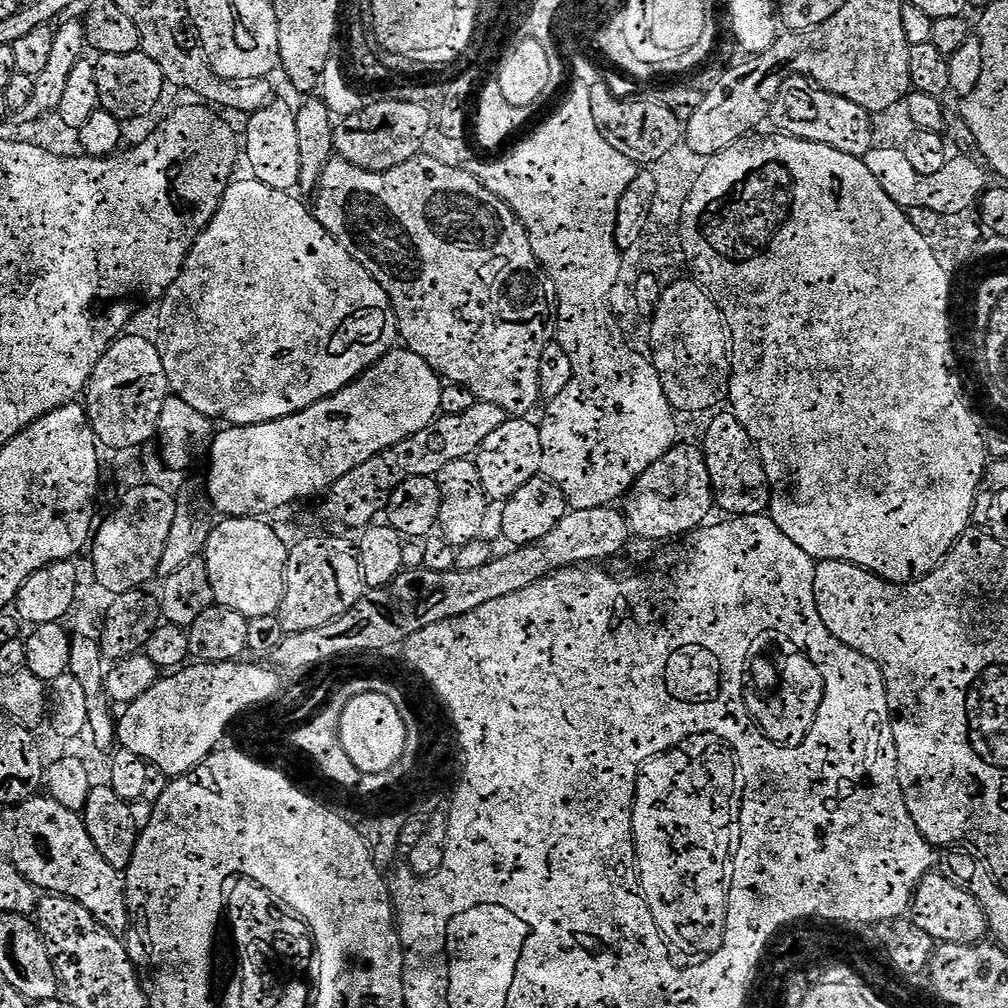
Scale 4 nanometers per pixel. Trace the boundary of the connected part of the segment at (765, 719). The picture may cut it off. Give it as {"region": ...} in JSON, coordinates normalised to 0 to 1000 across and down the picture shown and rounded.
{"region":[[[785,649],[773,660],[772,682],[763,689],[763,694],[754,694],[745,699],[744,705],[751,723],[776,742],[791,742],[802,733],[812,702],[817,695],[817,677],[812,662],[804,653]]]}

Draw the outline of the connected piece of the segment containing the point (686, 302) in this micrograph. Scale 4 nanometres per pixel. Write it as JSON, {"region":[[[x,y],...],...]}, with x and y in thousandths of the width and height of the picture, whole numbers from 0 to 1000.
{"region":[[[682,276],[668,277],[650,299],[649,309],[645,313],[645,328],[647,327],[647,349],[645,356],[651,370],[655,373],[657,387],[672,410],[698,409],[709,401],[718,401],[722,392],[722,374],[726,371],[724,356],[724,334],[718,320],[718,313],[714,305],[706,299],[706,295]]]}

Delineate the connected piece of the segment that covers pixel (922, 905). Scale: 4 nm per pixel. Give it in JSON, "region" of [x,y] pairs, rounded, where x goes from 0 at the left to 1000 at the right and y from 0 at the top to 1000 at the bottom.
{"region":[[[931,865],[921,866],[913,873],[903,898],[903,912],[931,937],[968,937],[981,928],[980,912],[970,895]]]}

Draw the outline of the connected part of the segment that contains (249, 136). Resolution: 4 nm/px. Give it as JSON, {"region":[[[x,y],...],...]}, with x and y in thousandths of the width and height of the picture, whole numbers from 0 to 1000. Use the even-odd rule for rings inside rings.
{"region":[[[278,97],[271,98],[260,109],[245,116],[246,128],[240,131],[240,151],[246,154],[249,174],[256,181],[277,190],[290,190],[298,182],[300,153],[296,153],[296,121],[291,104]]]}

